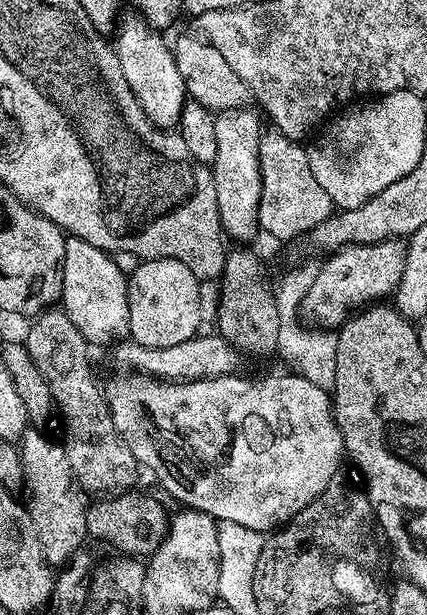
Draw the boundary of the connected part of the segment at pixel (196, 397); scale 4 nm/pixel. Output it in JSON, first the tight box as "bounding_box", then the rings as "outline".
{"bounding_box":[107,372,346,532],"outline":[[[129,372],[126,373],[126,378],[115,383],[113,391],[108,391],[107,394],[109,411],[113,417],[113,431],[131,452],[131,456],[135,456],[138,464],[144,469],[146,466],[161,481],[160,489],[168,492],[174,503],[182,502],[182,507],[209,514],[217,522],[230,522],[251,530],[273,532],[289,522],[300,510],[307,508],[307,504],[314,502],[325,491],[327,484],[334,482],[338,477],[337,469],[341,466],[341,458],[346,457],[343,436],[333,418],[330,391],[316,387],[298,372],[289,373],[291,374],[277,374],[274,378],[241,378],[240,373],[235,373],[194,382],[170,382],[140,372]]]}

